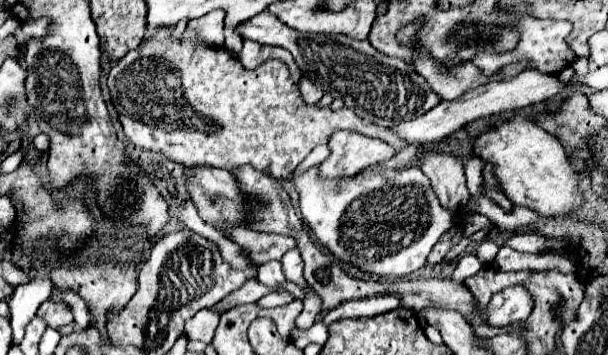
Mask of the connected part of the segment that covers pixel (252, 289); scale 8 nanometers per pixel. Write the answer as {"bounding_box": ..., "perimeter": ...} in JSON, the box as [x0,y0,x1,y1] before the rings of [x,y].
{"bounding_box":[216,279,270,309],"perimeter":[[[248,279],[238,291],[230,293],[228,297],[224,297],[224,301],[220,301],[216,307],[218,309],[232,309],[234,305],[244,305],[244,303],[256,303],[260,297],[264,297],[266,293],[270,293],[270,287],[258,285],[254,279]]]}

